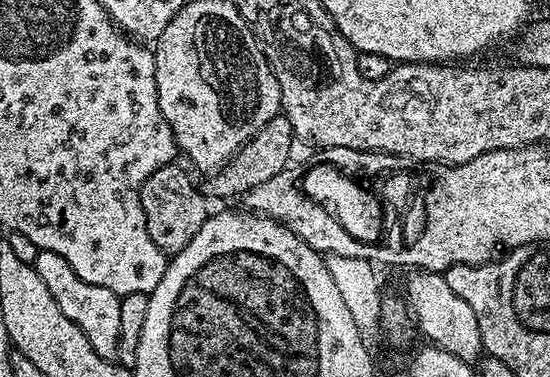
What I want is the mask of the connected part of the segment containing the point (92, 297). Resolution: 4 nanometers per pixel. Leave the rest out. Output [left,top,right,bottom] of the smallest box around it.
[33,251,121,360]

